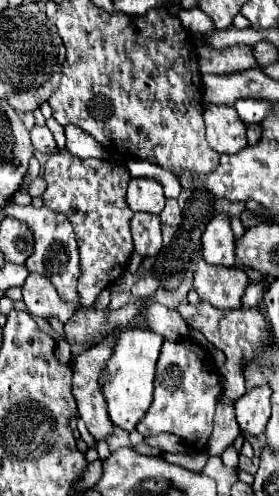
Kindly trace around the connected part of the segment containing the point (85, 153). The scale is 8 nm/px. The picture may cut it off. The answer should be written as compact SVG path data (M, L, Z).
M67 125L65 135L67 135L67 149L75 157L79 157L79 159L87 159L87 157L107 159L109 157L109 153L103 149L103 145L99 145L91 135L83 133L77 125Z

